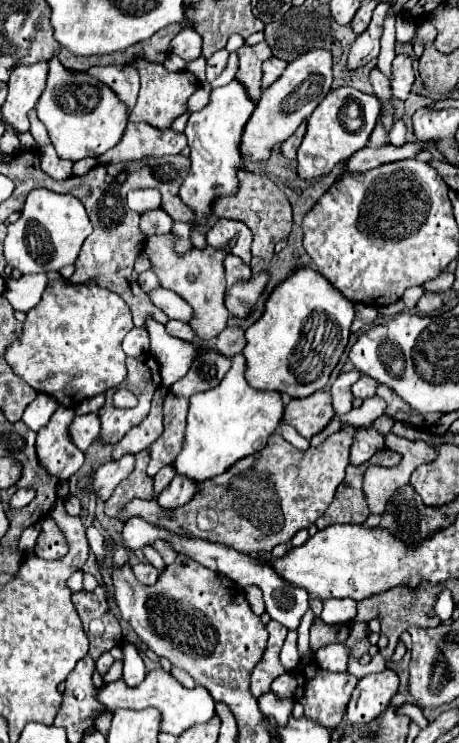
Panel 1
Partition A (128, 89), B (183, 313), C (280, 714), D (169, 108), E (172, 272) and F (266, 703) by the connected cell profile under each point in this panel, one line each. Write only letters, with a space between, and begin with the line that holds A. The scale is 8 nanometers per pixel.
A
B
C F
D
E

